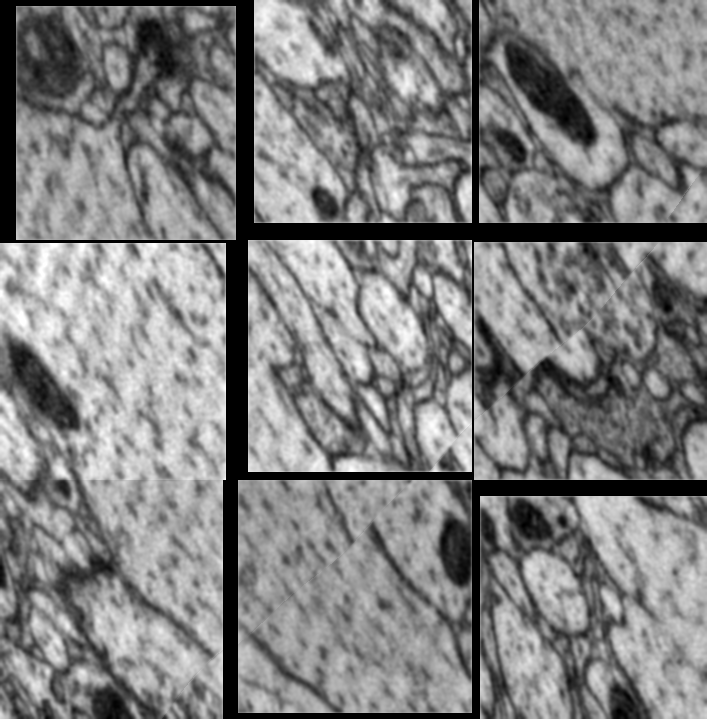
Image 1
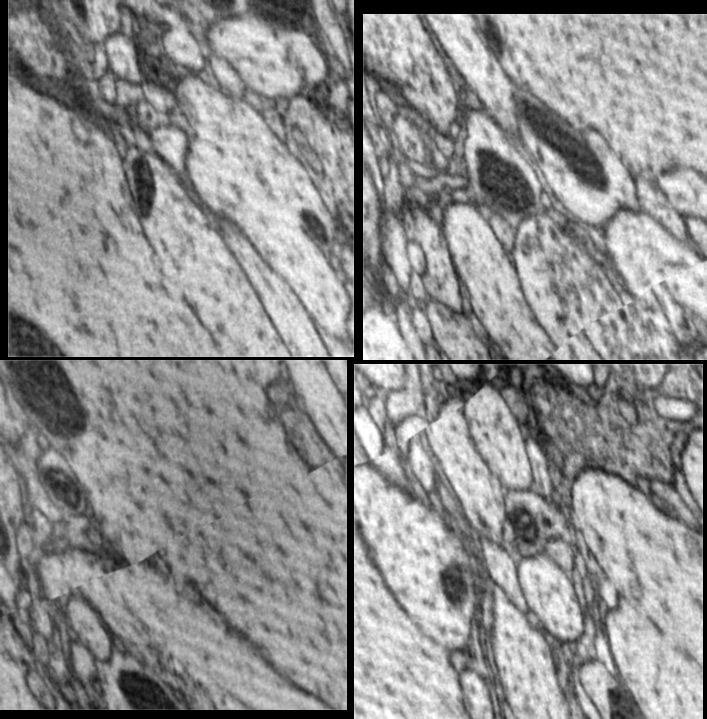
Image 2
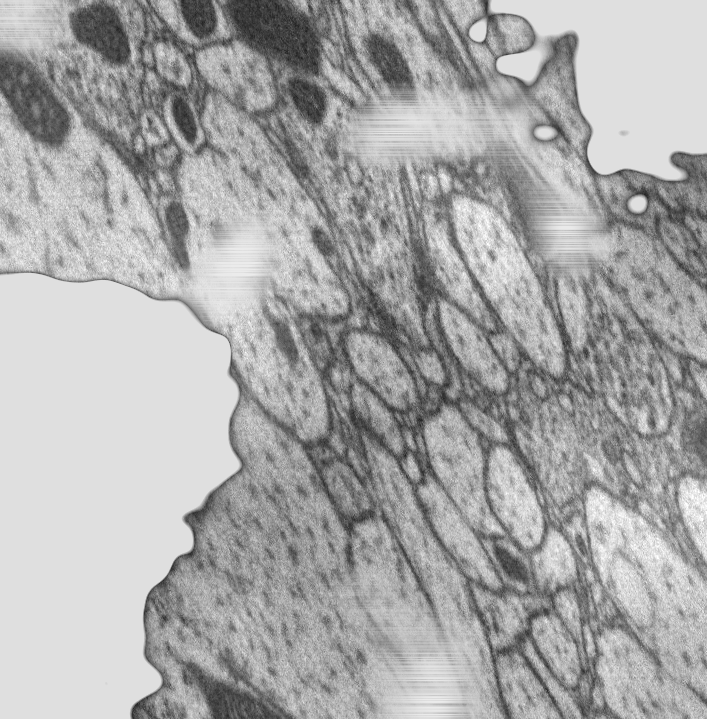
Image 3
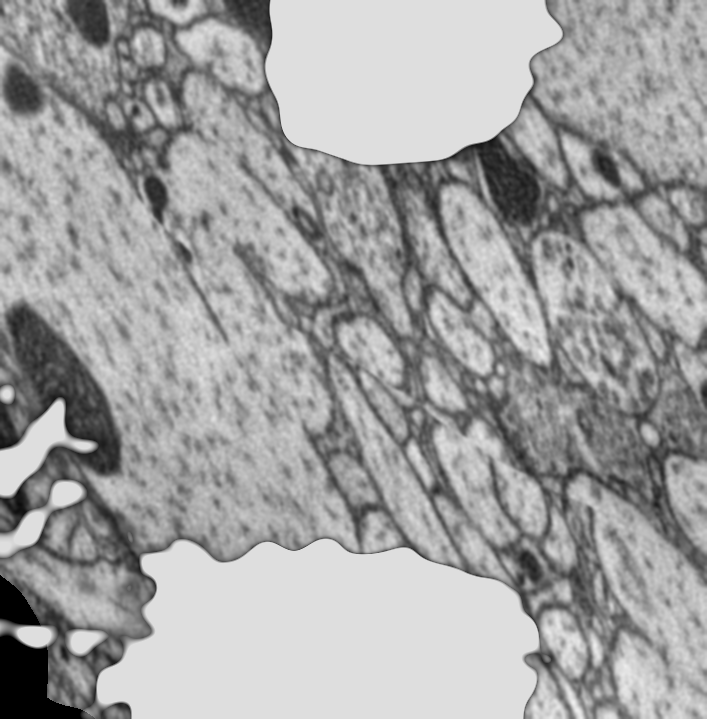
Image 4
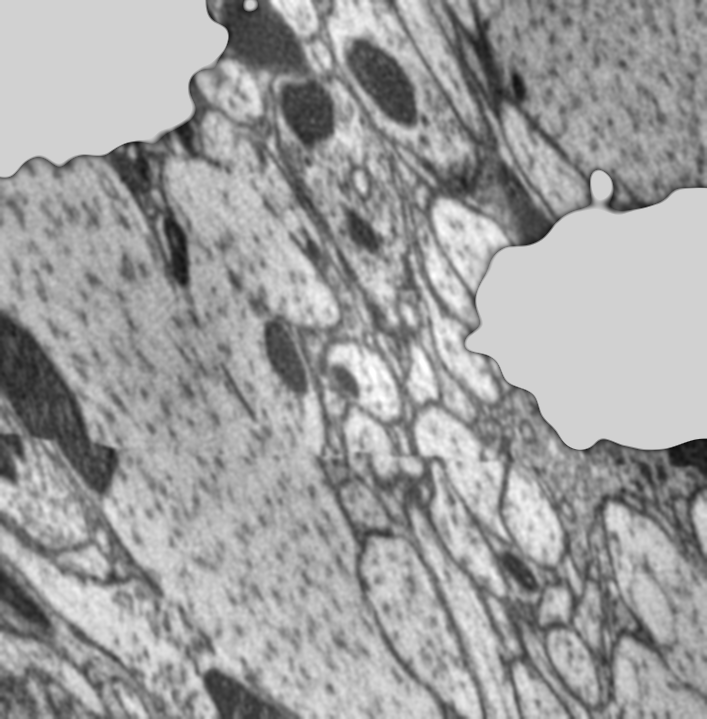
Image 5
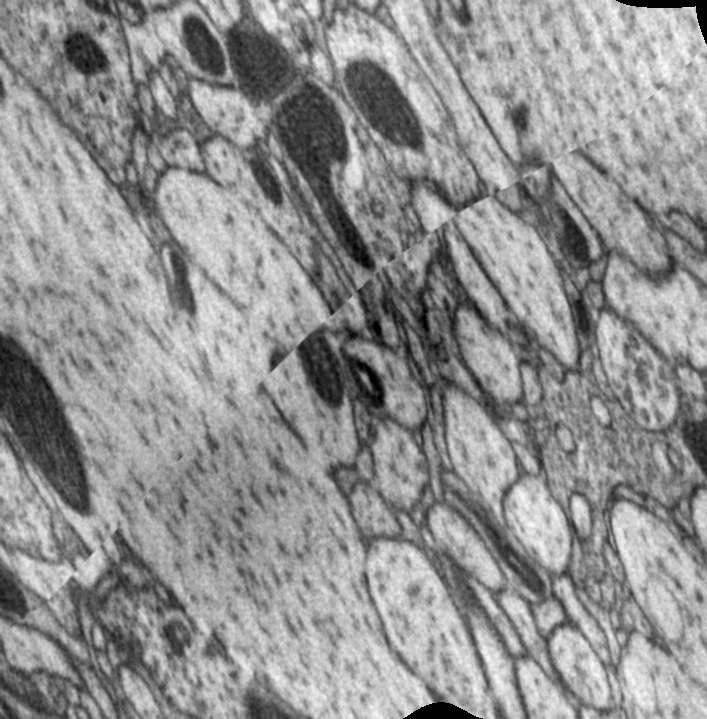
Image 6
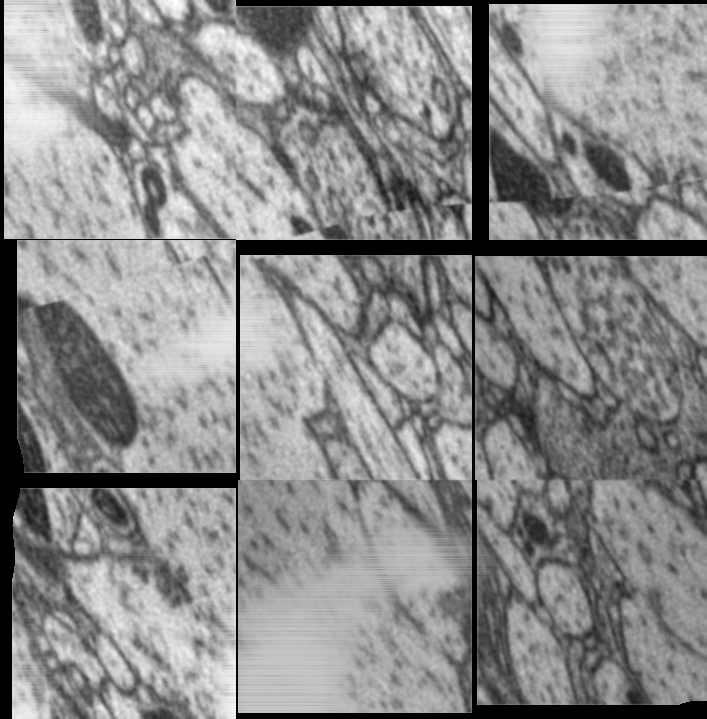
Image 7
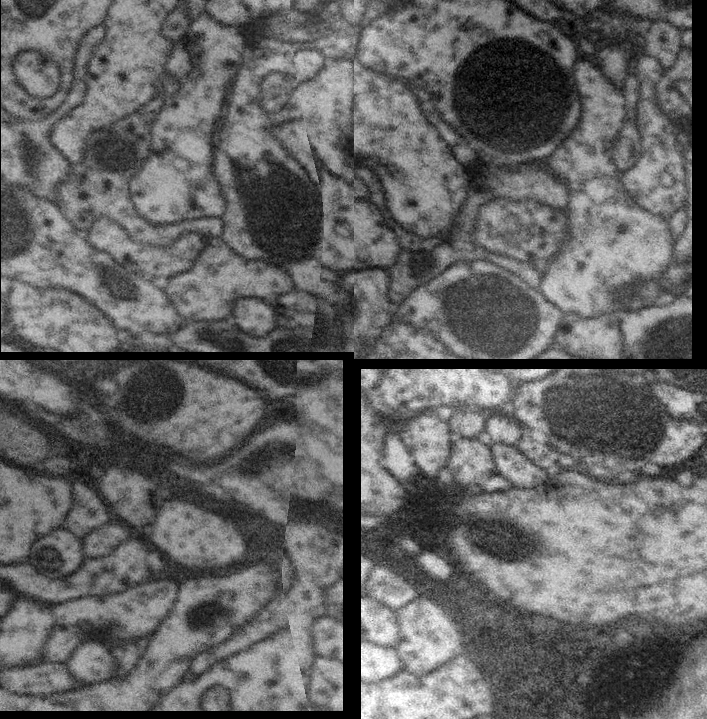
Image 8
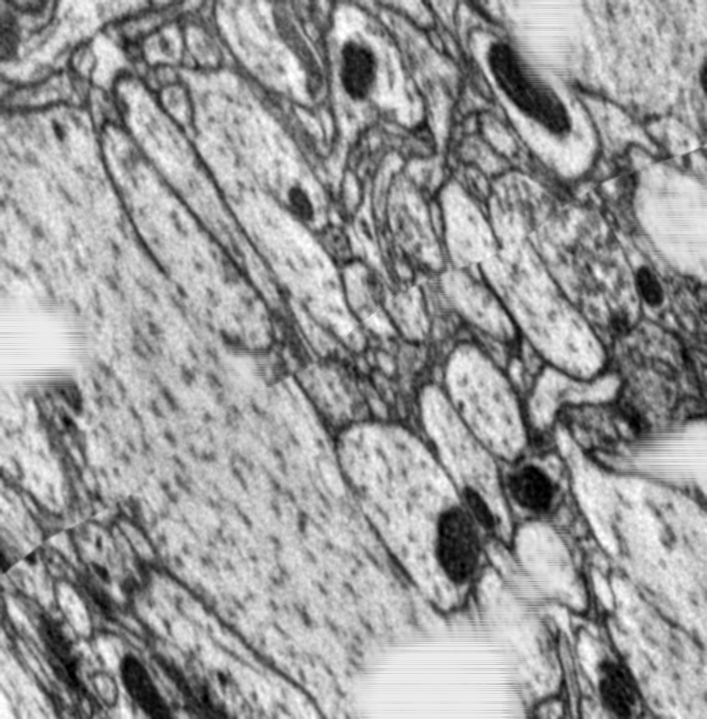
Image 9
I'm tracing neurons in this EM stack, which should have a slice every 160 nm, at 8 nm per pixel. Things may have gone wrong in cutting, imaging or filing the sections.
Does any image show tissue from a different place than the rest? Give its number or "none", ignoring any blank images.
8

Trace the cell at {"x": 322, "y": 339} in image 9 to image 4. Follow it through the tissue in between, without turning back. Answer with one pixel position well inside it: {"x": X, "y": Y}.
{"x": 394, "y": 419}

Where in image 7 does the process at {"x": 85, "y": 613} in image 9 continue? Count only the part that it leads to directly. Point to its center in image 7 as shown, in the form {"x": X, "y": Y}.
{"x": 120, "y": 672}

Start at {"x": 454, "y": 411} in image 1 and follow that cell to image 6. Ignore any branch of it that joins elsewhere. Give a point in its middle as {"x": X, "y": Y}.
{"x": 536, "y": 522}

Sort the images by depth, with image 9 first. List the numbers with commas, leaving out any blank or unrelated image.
9, 1, 2, 7, 4, 3, 5, 6

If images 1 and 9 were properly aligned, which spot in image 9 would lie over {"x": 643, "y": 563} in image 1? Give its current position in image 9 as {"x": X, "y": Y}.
{"x": 637, "y": 549}

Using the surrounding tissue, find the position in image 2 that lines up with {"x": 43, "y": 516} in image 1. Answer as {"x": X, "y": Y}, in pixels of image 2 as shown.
{"x": 46, "y": 506}

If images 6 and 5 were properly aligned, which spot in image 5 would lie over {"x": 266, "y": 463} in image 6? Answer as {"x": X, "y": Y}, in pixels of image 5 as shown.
{"x": 264, "y": 475}

